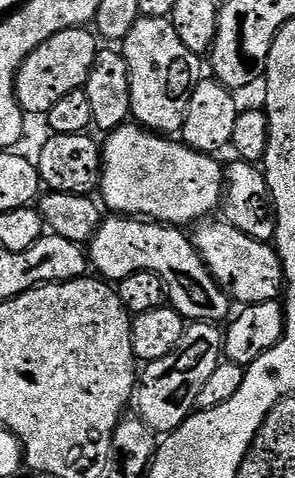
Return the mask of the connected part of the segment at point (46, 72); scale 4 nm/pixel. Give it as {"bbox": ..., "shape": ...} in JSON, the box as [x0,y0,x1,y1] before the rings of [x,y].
{"bbox":[17,28,99,115],"shape":[[[74,28],[51,36],[27,60],[17,72],[17,103],[26,115],[48,115],[49,109],[58,100],[63,100],[67,92],[75,92],[84,87],[91,68],[99,53],[99,38],[92,29]]]}

